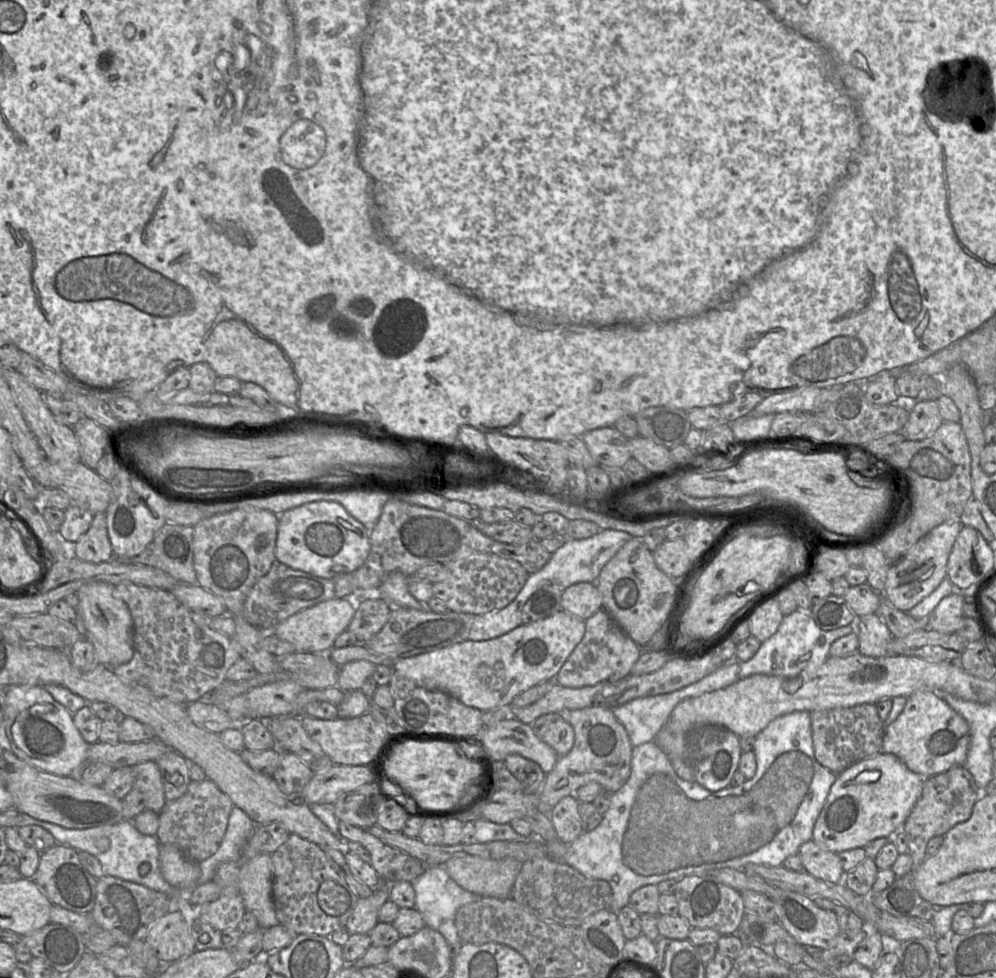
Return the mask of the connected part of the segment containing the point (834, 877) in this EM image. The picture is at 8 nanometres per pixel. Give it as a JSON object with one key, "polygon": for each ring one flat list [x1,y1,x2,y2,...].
{"polygon":[[810,840,800,846,798,854,804,870,810,875,829,883,838,883,843,880,845,871,838,853,827,850,814,840]]}

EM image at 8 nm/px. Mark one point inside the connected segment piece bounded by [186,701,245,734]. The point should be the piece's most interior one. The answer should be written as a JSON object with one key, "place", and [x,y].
{"place":[209,717]}

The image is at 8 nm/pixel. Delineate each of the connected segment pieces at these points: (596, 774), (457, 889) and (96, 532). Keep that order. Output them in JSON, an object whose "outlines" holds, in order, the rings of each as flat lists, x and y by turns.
{"outlines":[[[598,706,564,709,559,715,572,726,574,744,569,753,558,758,553,769,546,774,538,792,537,809,548,815,562,798,574,795,581,786,597,782,605,790,614,793,627,782,631,773,633,746,625,727,614,716,612,709]],[[427,865,424,872,412,881,415,891,415,906,426,926,443,935,448,943,462,942,455,925,457,910,468,903,476,901,481,895,461,888,446,872,443,865]],[[95,513,89,529,68,548,72,555,86,562,102,563,111,560,113,549,108,536,106,514]]]}

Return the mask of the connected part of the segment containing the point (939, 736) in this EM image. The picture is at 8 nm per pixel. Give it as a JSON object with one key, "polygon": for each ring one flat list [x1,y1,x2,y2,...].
{"polygon":[[932,690,911,694,900,715,885,728,881,751,897,756,911,771,924,777,945,772,955,765,964,765,970,744,970,729,966,720]]}

